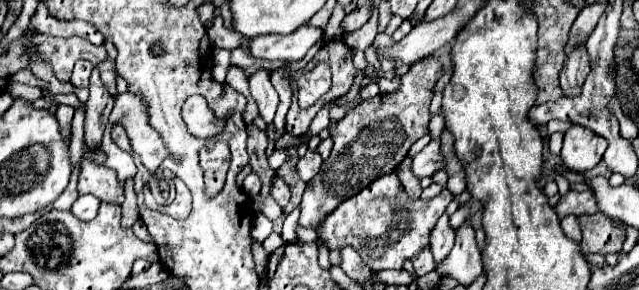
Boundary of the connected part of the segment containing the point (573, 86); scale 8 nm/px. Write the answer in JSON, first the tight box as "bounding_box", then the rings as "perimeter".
{"bounding_box":[559,43,591,97],"perimeter":[[[579,43],[577,47],[573,47],[571,53],[567,53],[563,71],[559,75],[561,87],[563,87],[567,97],[579,93],[579,89],[583,87],[589,71],[591,71],[591,59],[589,59],[587,47],[585,47],[585,43]]]}

